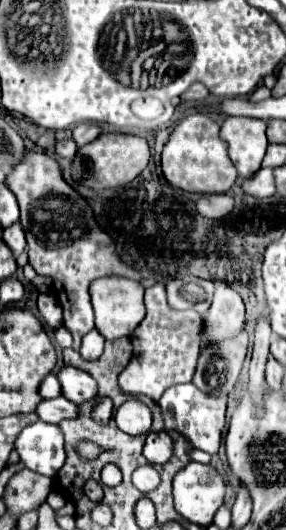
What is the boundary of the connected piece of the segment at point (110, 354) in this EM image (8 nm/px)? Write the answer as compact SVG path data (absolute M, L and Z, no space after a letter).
M126 338L126 346L124 346L124 340L106 342L104 354L98 360L94 360L94 362L84 360L72 348L66 348L64 350L64 364L70 364L74 368L82 368L88 374L92 374L98 380L100 396L108 396L112 400L114 408L118 408L122 402L126 402L130 398L130 394L124 392L118 386L118 374L124 370L124 366L130 362L130 358L132 358L130 338Z

